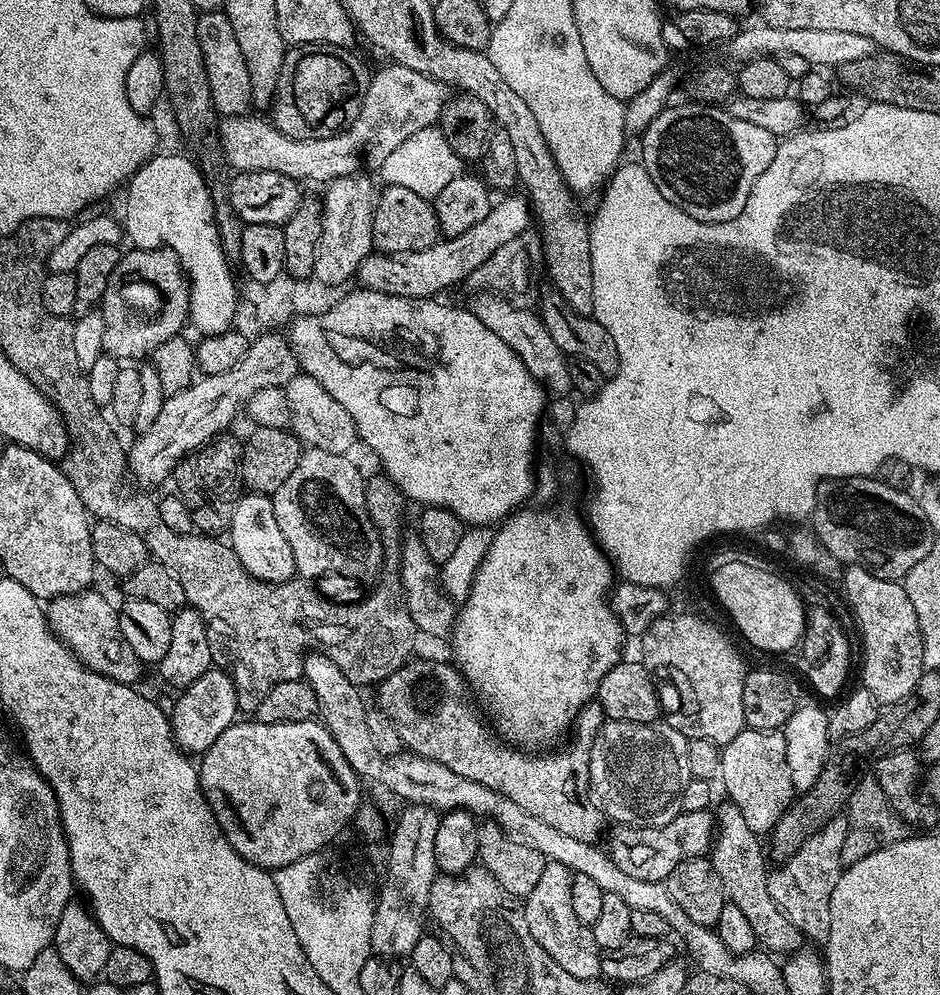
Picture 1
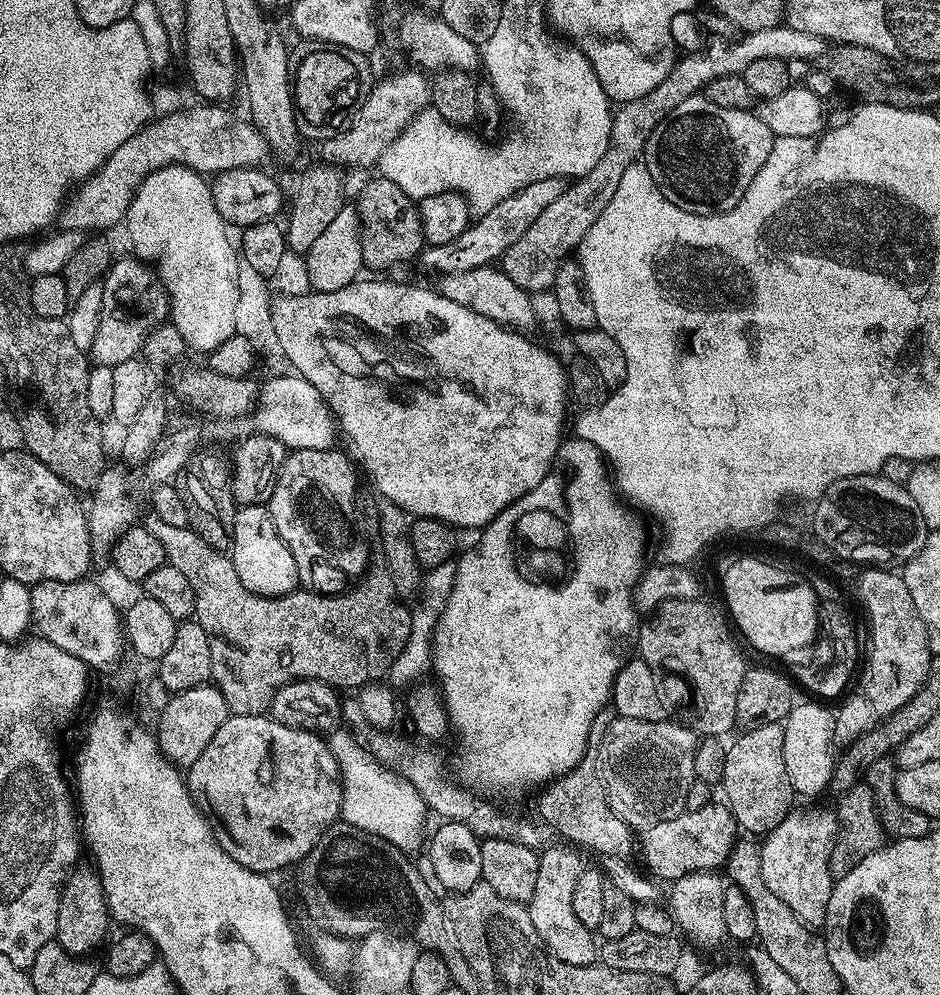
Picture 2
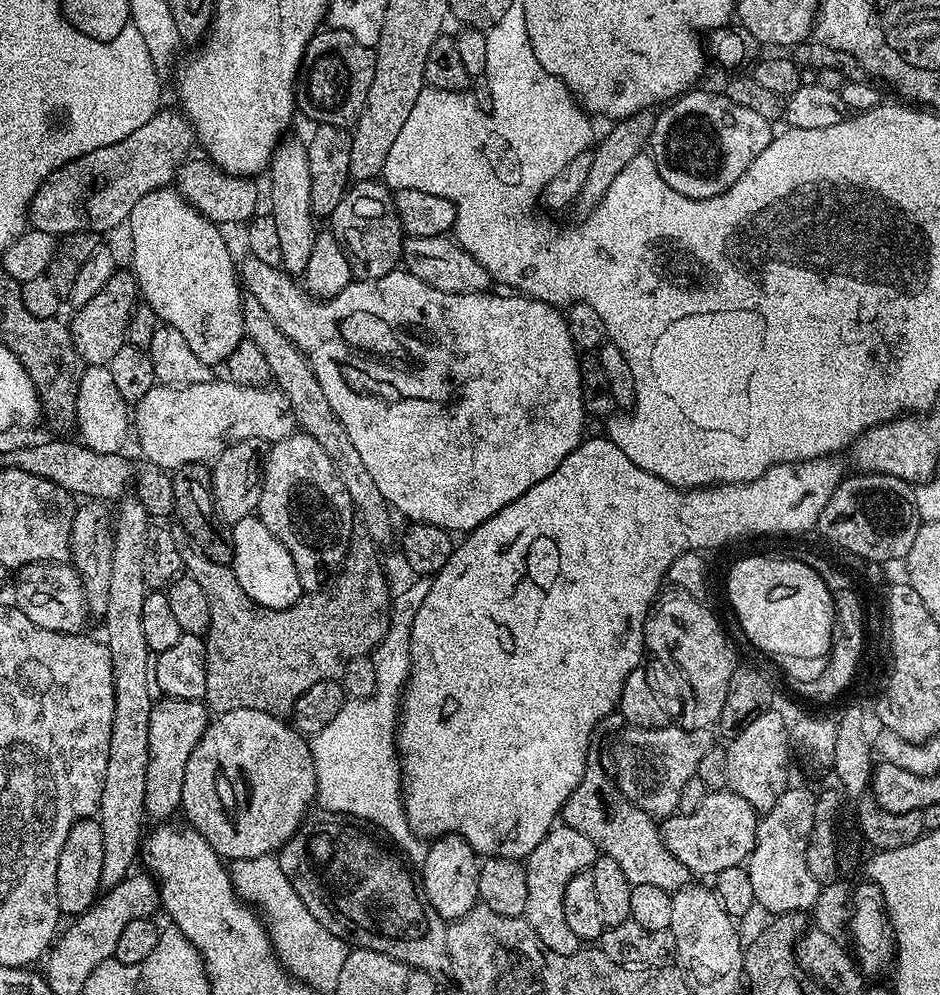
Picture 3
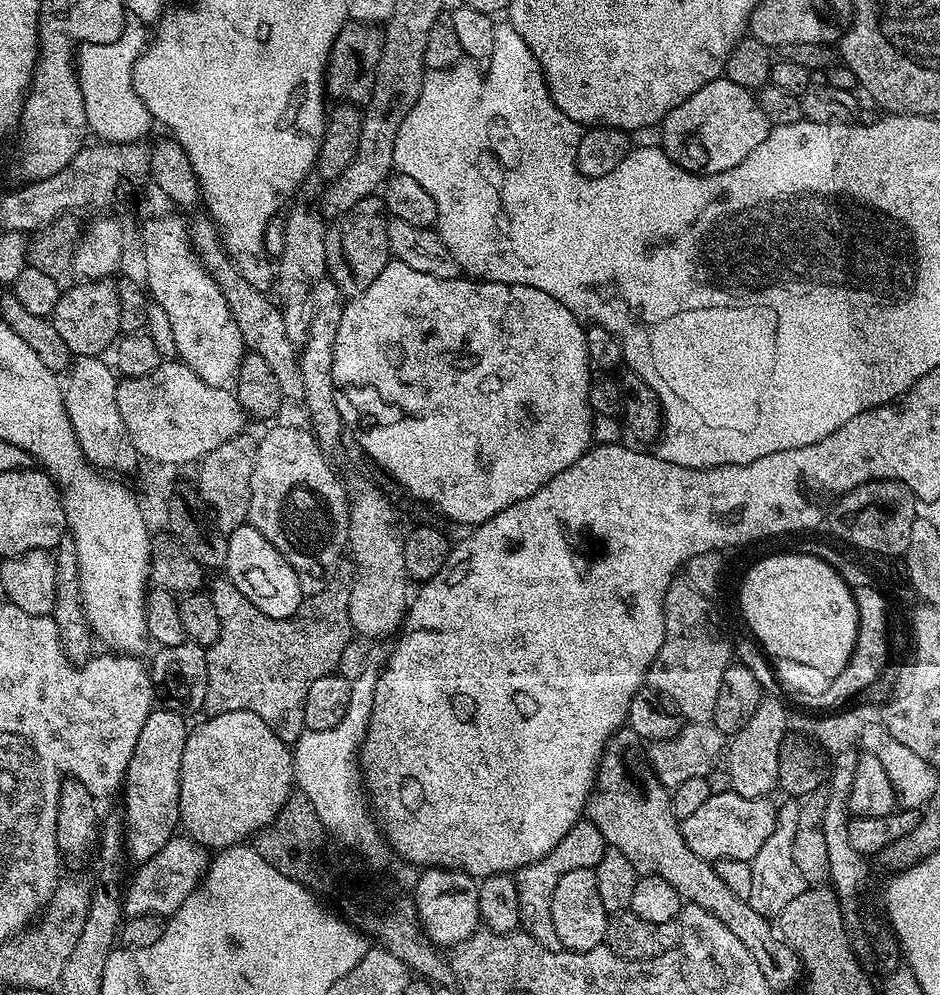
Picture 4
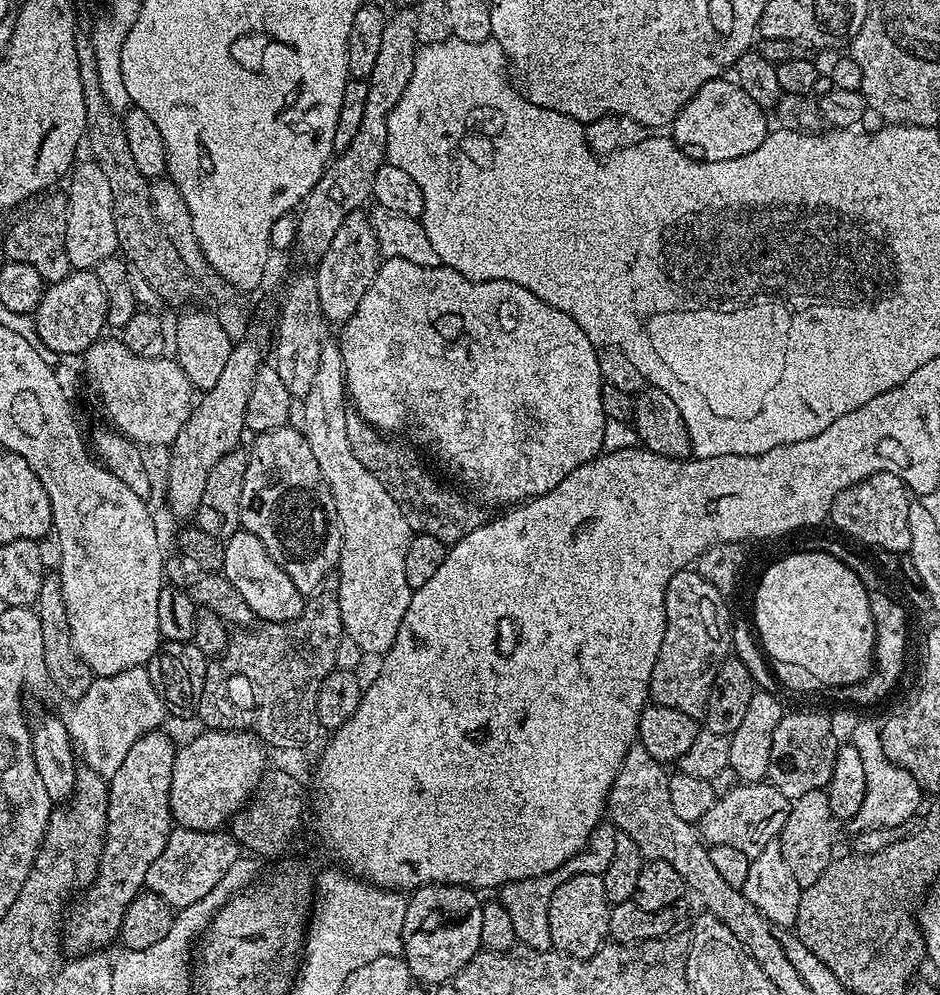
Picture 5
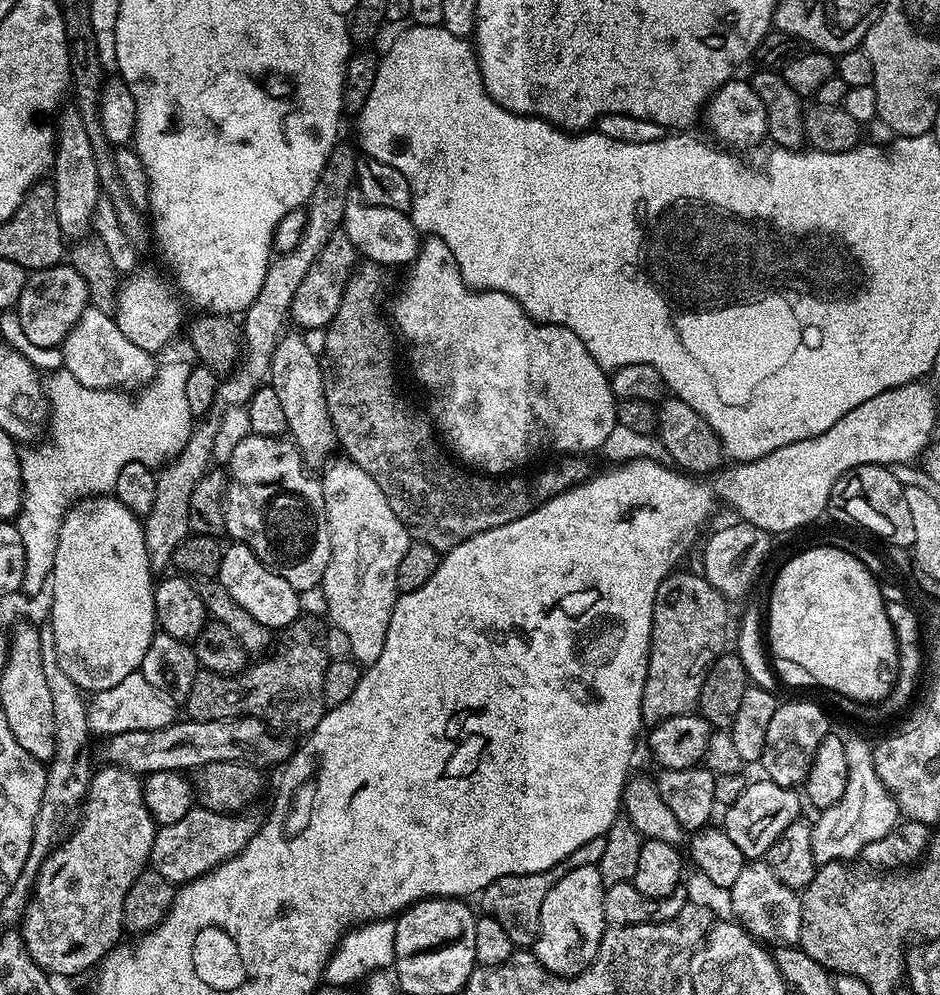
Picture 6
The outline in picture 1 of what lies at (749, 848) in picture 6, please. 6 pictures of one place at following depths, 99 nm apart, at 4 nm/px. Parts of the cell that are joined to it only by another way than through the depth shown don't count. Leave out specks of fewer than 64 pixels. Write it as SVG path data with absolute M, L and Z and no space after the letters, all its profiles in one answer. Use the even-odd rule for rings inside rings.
M708 810L683 811L678 818L674 818L674 822L666 822L666 826L661 828L632 828L628 824L616 824L613 829L612 833L607 833L609 836L606 851L614 866L618 866L618 870L623 870L626 874L631 874L633 878L642 878L642 882L664 882L682 862L701 859L711 849L714 839L714 816Z

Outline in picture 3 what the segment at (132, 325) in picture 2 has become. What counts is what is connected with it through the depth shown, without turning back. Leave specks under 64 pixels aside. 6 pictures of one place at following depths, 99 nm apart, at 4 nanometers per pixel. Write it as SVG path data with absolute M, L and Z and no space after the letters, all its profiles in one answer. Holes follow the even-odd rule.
M117 270L110 278L110 282L106 282L106 286L102 286L102 290L98 290L98 294L90 298L90 302L86 302L86 306L77 308L71 313L72 341L85 365L108 365L114 354L118 354L118 350L126 347L128 323L137 303L136 277L131 271Z

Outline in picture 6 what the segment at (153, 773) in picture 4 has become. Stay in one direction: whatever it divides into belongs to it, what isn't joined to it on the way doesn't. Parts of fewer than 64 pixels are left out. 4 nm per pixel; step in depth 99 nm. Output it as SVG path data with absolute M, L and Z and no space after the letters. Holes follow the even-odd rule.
M117 764L100 766L92 773L88 795L84 797L80 819L67 840L61 840L42 862L36 875L32 897L19 925L25 950L30 958L53 977L76 976L87 968L95 969L100 961L121 943L124 927L124 903L134 878L149 867L157 830L156 819L144 801L144 786L137 773Z

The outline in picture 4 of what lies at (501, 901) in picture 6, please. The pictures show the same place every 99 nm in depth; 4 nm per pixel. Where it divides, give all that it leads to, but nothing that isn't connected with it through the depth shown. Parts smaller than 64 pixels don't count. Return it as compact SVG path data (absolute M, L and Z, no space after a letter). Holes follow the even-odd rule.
M581 818L576 825L538 862L528 864L524 868L516 869L516 885L518 886L518 906L520 907L520 922L523 931L528 932L546 950L561 951L558 930L554 930L554 917L550 914L550 898L554 894L554 886L558 886L562 874L570 874L570 870L579 868L595 868L598 862L602 862L602 854L606 845L602 838L602 830L594 826L594 822L587 818Z

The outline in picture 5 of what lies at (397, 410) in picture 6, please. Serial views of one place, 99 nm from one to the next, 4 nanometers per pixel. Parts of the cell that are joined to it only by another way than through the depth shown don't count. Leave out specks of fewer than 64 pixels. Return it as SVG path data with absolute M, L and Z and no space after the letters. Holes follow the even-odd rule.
M359 414L349 415L346 438L350 438L350 450L354 450L354 458L358 458L358 462L362 462L362 466L366 466L366 470L370 470L370 474L374 474L382 486L386 486L386 494L398 502L398 510L402 510L402 518L406 518L413 533L425 532L438 538L445 546L451 546L486 523L485 509L467 495L459 496L454 489L439 484L420 465L419 458L415 456L417 453L407 443L377 432Z

